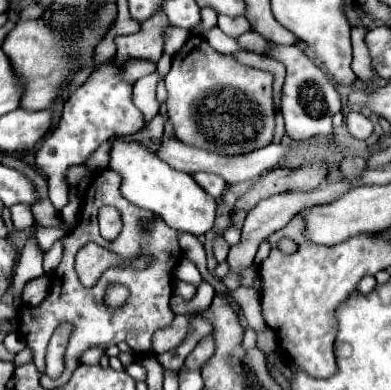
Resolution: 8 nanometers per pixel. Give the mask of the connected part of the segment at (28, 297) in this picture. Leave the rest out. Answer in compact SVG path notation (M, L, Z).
M29 280L23 288L21 300L25 306L39 306L49 294L49 280Z

